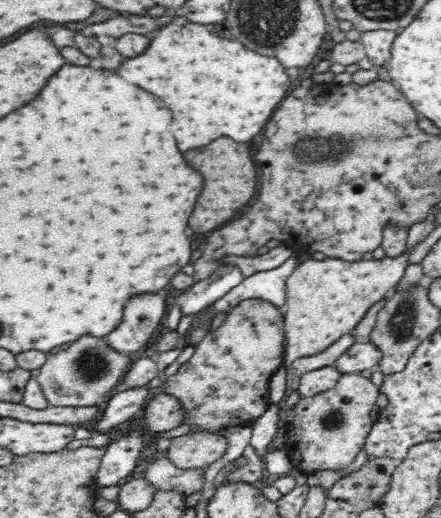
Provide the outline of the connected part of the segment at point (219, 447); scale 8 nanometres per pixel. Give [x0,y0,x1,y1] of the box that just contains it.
[167,432,227,469]

